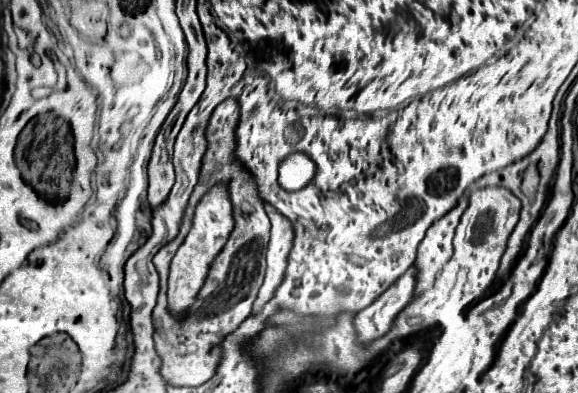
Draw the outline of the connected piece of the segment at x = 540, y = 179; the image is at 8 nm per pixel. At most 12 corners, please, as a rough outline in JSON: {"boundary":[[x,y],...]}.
{"boundary":[[554,107],[548,133],[530,155],[486,175],[522,201],[520,221],[502,255],[508,275],[540,217],[558,167]]}

